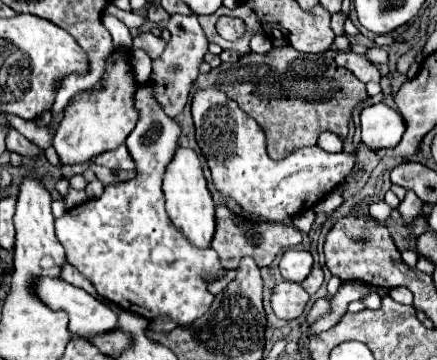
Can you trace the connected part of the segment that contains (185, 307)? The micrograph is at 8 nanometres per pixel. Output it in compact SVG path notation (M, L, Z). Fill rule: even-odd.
M141 85L135 91L135 105L139 111L139 119L135 129L127 137L125 145L131 151L133 161L137 165L137 177L133 181L109 185L105 187L99 199L89 199L79 207L69 209L65 215L55 219L55 233L59 243L67 251L67 261L95 285L101 297L113 301L125 311L143 315L149 321L157 319L159 315L169 315L179 325L189 325L201 315L205 315L213 301L213 295L207 291L209 283L203 281L203 275L205 273L225 275L225 271L221 269L219 257L213 249L199 251L199 247L191 247L191 243L183 239L183 233L173 227L171 219L167 219L161 181L165 175L165 167L173 159L175 149L179 145L181 127L177 125L177 121L165 115L165 111L153 99L151 89L147 85Z

